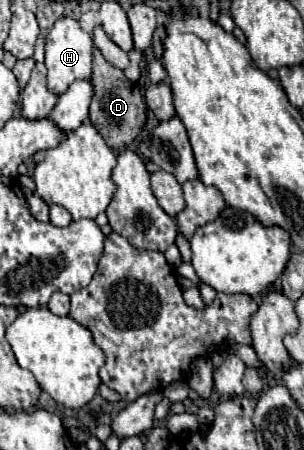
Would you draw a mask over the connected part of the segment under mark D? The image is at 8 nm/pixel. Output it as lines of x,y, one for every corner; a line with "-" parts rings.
94,48
94,68
90,82
94,86
94,96
90,102
90,120
94,128
102,134
110,148
122,150
122,146
130,146
146,122
146,102
140,88
130,82
120,68
108,64
98,48

